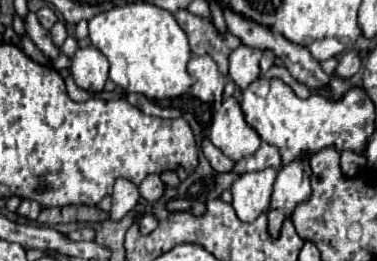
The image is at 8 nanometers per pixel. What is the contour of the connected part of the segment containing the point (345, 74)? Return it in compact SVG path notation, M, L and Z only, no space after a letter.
M351 50L347 54L343 54L343 58L339 60L339 66L335 70L335 74L339 74L341 78L351 78L357 70L361 68L361 54Z

